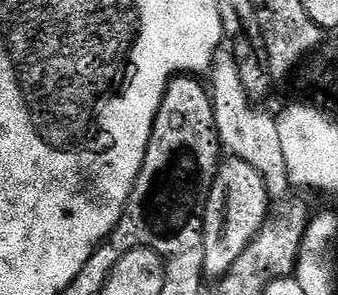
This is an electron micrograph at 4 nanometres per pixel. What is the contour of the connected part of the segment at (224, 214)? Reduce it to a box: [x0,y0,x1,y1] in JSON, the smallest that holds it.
[202,157,272,279]

